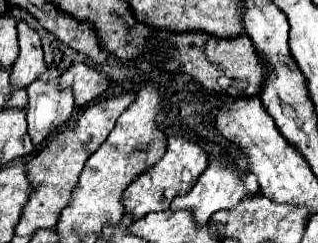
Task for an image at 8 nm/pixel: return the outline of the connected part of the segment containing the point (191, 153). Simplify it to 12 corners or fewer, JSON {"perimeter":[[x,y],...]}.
{"perimeter":[[178,136],[124,192],[134,220],[168,210],[206,170],[206,152]]}

